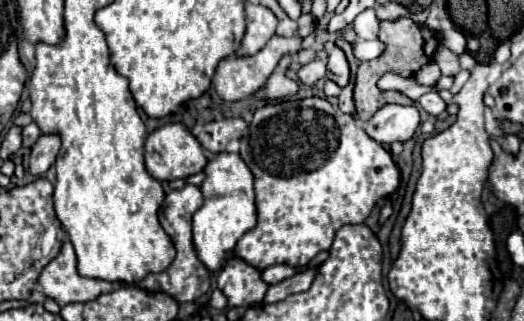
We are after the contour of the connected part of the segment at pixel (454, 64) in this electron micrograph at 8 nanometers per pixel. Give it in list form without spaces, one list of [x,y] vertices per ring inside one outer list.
[[[440,46],[436,50],[434,62],[440,66],[440,70],[442,70],[444,76],[456,76],[462,70],[460,68],[460,58],[452,50],[448,50],[446,46]]]

